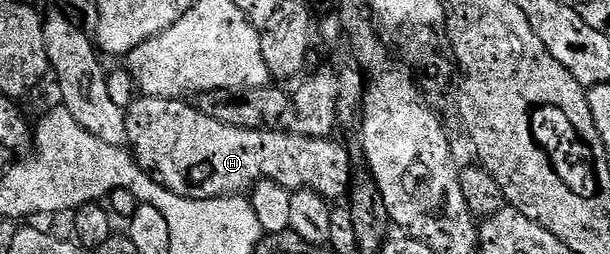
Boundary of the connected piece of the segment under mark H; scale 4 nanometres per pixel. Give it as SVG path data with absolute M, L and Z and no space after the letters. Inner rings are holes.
M142 95L134 99L125 113L128 147L139 167L152 176L167 190L192 200L214 200L220 196L236 196L252 189L260 180L270 180L279 186L296 190L312 188L330 202L346 195L354 179L353 164L349 152L341 144L332 144L332 139L316 140L313 136L299 136L285 130L243 130L235 126L223 126L215 118L207 118L192 103L181 98Z

